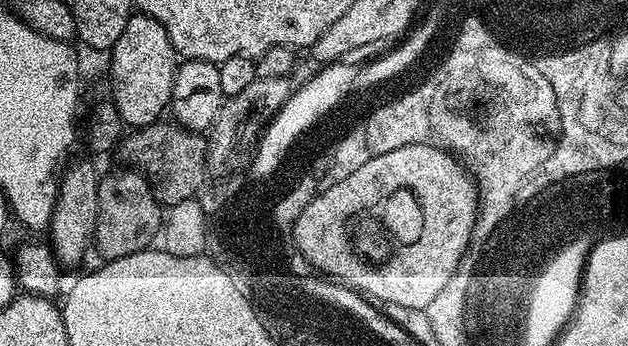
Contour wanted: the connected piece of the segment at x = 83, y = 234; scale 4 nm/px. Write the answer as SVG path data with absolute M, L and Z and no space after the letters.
M88 159L76 160L67 170L63 170L59 180L58 199L54 204L53 219L48 226L48 239L55 259L65 268L78 264L87 249L90 249L99 211L99 180L95 165Z

